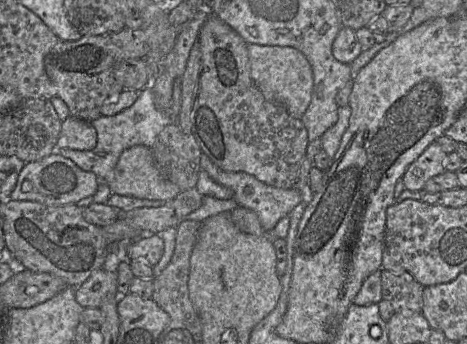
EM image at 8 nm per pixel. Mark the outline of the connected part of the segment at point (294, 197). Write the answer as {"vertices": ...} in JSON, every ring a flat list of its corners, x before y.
{"vertices":[[202,153,200,167,217,183,233,191,233,199,238,206,249,208,256,212,265,231,273,232,277,223,303,200,302,192,296,188,277,188,270,186,246,172,227,172,217,167,206,154]]}

